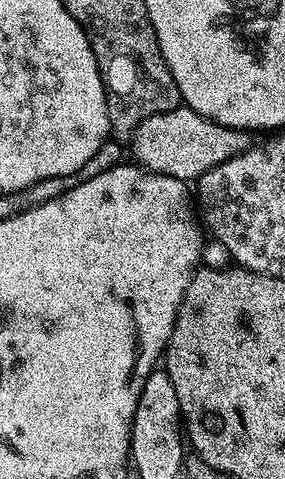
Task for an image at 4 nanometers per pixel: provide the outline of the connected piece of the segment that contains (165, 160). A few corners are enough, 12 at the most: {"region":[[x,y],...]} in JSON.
{"region":[[184,105],[133,130],[154,175],[196,181],[251,146],[250,132]]}

